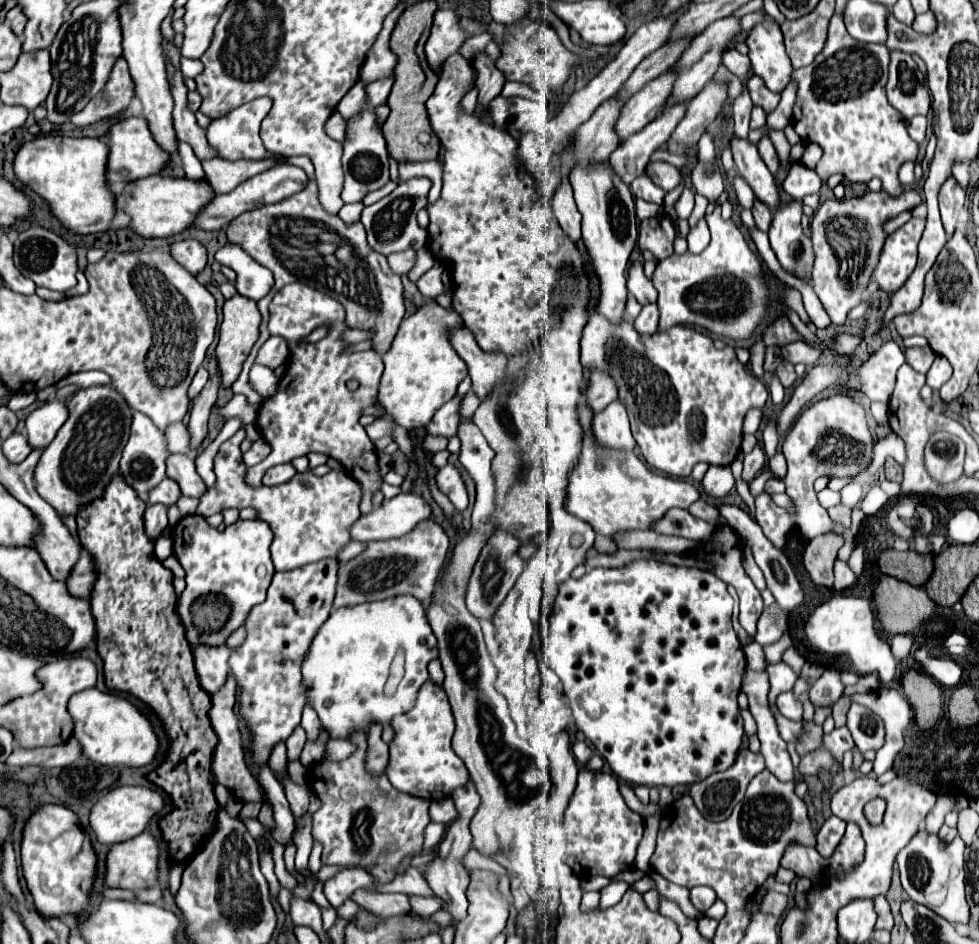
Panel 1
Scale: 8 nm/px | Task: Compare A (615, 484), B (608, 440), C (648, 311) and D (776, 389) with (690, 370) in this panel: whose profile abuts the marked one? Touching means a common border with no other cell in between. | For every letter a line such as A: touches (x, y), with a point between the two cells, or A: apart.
A: touches (664, 473)
B: touches (628, 419)
C: touches (641, 333)
D: touches (768, 392)

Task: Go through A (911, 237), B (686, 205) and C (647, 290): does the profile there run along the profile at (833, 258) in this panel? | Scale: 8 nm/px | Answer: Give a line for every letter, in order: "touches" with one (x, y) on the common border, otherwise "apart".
A: touches (879, 257)
B: apart
C: apart

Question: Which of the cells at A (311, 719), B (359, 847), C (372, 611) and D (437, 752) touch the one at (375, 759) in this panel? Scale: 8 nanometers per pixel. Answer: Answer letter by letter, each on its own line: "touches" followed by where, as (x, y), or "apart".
A: apart
B: touches (366, 758)
C: touches (371, 723)
D: touches (387, 757)

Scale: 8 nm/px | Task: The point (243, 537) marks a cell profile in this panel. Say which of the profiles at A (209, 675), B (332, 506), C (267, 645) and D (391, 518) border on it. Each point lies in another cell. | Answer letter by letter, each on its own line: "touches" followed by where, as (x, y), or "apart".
A: touches (209, 645)
B: touches (272, 537)
C: touches (261, 602)
D: apart

